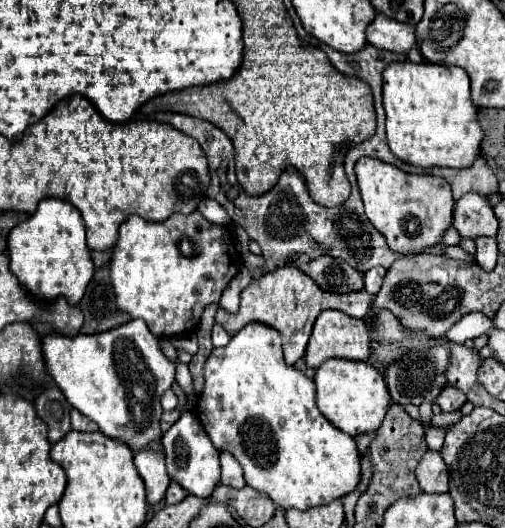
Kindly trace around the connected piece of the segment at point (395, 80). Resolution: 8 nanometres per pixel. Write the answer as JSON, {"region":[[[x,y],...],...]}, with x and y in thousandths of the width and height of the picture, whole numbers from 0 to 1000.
{"region":[[[776,119],[760,134],[764,252],[776,290],[824,316],[923,320],[950,294],[958,248],[931,188],[931,146],[911,127]]]}

